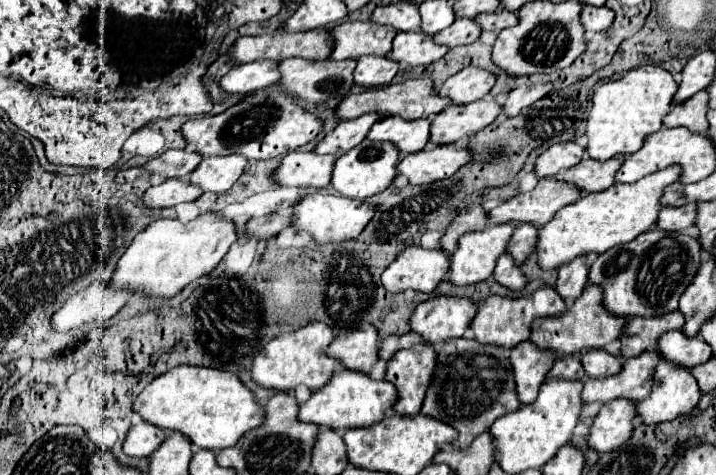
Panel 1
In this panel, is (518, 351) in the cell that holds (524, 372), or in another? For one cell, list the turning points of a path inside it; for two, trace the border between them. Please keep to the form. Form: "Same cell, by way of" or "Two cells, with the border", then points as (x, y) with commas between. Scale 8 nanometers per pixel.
Same cell, by way of (517, 362)

